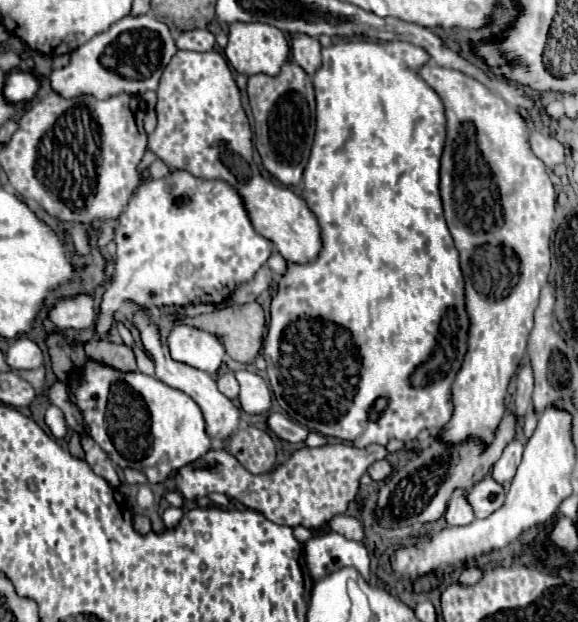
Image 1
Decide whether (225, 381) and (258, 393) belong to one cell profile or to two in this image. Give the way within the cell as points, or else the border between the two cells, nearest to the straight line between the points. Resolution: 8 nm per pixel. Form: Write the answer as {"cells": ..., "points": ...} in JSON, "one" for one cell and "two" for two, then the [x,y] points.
{"cells":"two","points":[[235,371],[235,377],[239,384],[239,396],[237,402]]}

